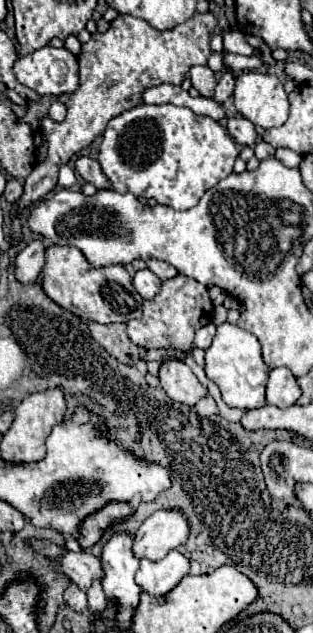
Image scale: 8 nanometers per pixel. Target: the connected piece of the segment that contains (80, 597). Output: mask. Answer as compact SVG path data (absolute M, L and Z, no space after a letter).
M68 583L66 589L64 589L64 601L70 605L70 609L74 611L84 611L88 609L88 601L86 601L86 593L74 585L74 583Z

